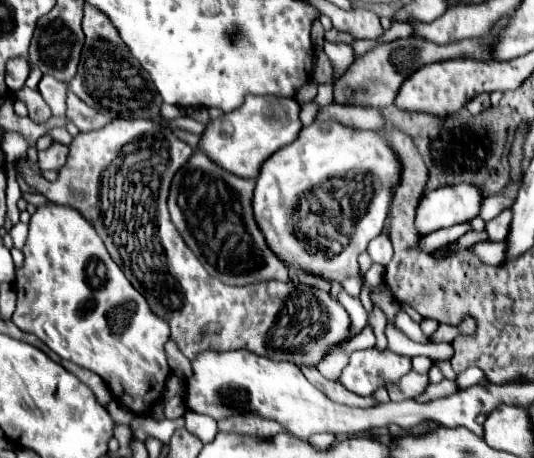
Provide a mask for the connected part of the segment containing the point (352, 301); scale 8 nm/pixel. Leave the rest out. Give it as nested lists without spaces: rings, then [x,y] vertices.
[[[339,291],[337,301],[347,309],[349,317],[351,317],[351,327],[353,327],[357,333],[359,333],[361,329],[365,329],[365,325],[367,325],[367,311],[365,311],[365,307],[361,305],[359,297],[351,297],[351,295],[347,295],[345,291]]]

